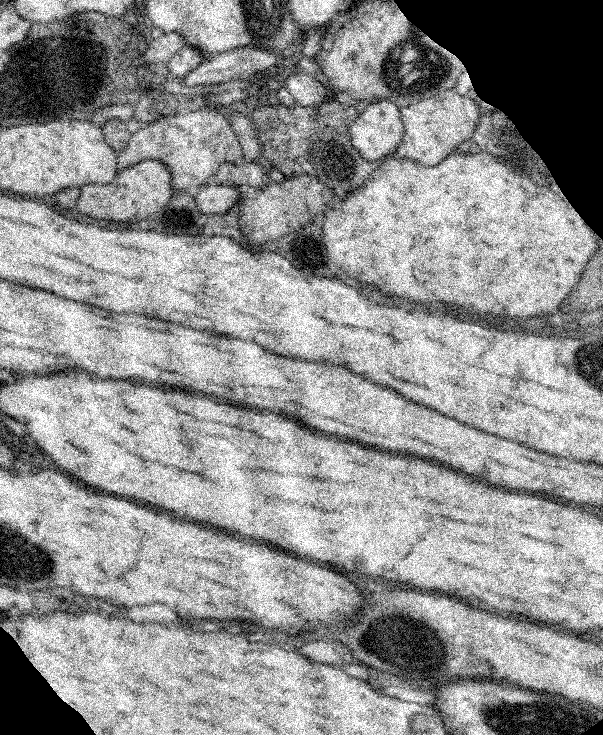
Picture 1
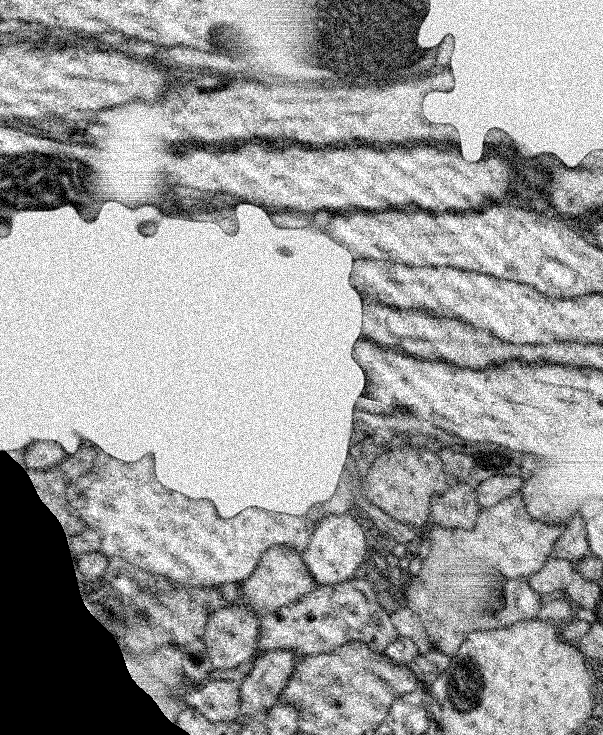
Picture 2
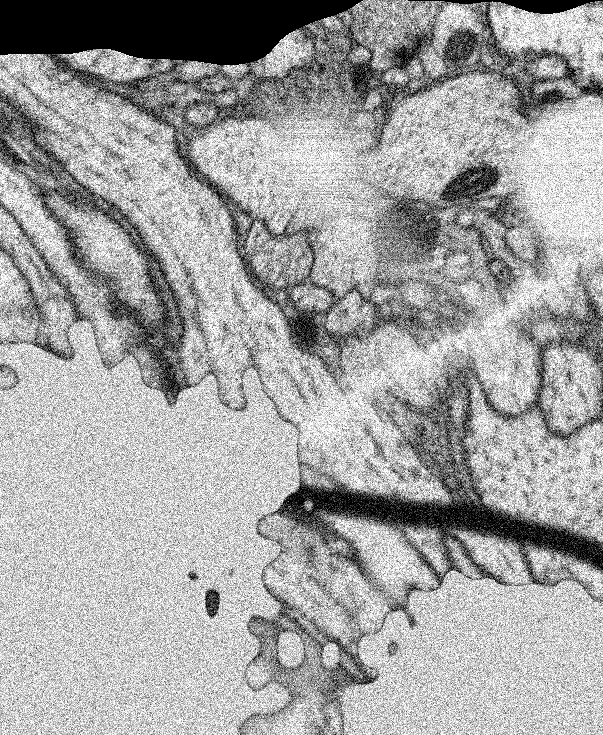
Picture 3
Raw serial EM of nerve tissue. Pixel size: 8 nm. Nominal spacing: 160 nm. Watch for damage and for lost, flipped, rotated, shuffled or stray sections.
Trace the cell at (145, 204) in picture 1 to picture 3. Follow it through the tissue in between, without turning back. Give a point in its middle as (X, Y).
(289, 261)

